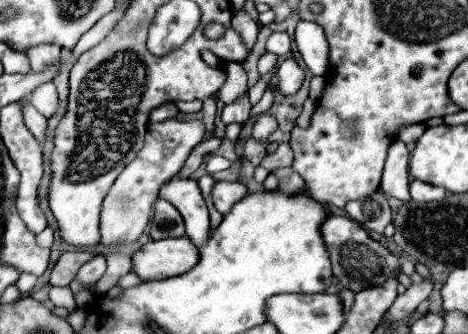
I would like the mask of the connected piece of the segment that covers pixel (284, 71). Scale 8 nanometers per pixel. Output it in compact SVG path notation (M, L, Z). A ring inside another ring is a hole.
M287 58L279 64L277 76L279 76L277 90L283 92L283 94L295 94L301 88L303 78L305 78L303 70L297 66L297 62L293 58Z

